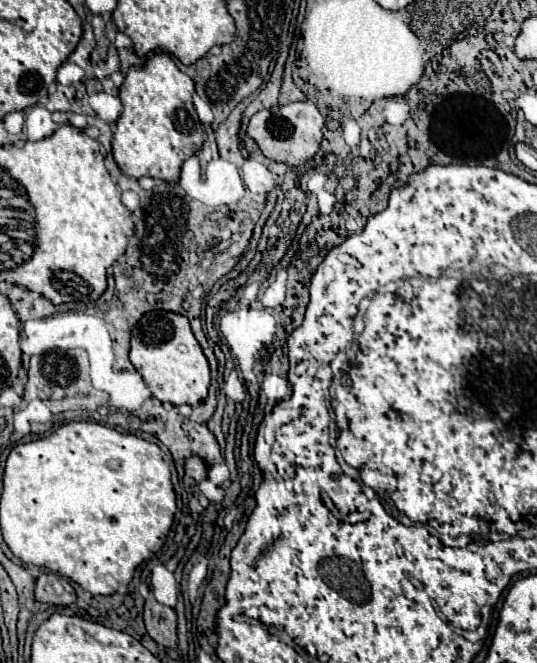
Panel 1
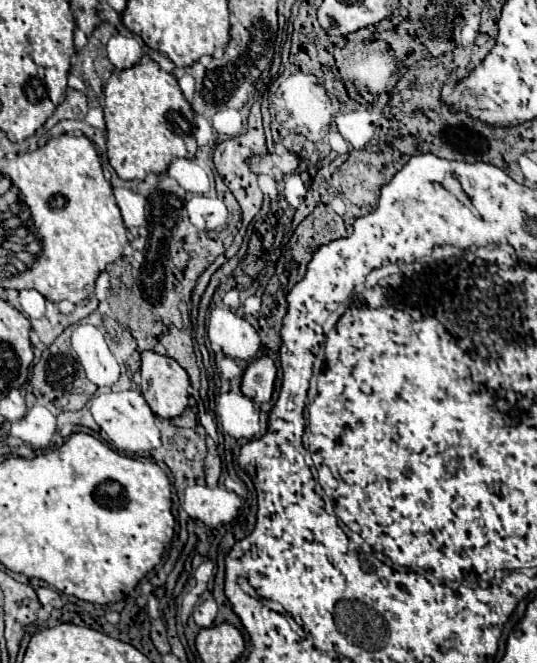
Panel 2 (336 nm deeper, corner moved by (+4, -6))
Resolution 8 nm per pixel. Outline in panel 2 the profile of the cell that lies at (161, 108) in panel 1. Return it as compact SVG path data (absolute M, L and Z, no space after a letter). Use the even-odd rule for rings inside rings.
M143 56L135 66L125 70L113 70L111 78L107 80L103 88L103 112L107 122L107 154L109 164L123 180L145 180L149 172L163 174L167 170L167 164L177 158L193 158L197 152L195 142L195 120L193 120L193 108L185 100L177 80L173 74L159 68L157 62L153 62L149 56Z

